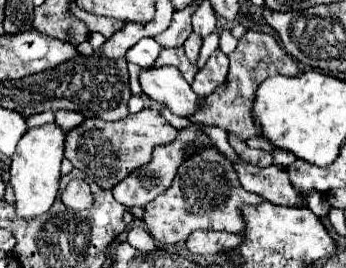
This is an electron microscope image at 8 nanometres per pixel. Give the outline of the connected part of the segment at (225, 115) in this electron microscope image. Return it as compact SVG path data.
M248 30L238 40L238 48L228 58L230 58L228 82L222 88L218 88L214 94L210 94L208 98L202 98L204 108L198 114L194 114L192 120L202 122L202 124L210 124L210 126L220 126L226 132L240 136L242 140L262 138L262 128L254 122L254 114L252 114L256 90L268 76L274 76L274 74L296 76L300 72L298 64L294 62L294 58L290 58L284 52L280 42L272 34L254 32L254 30Z

